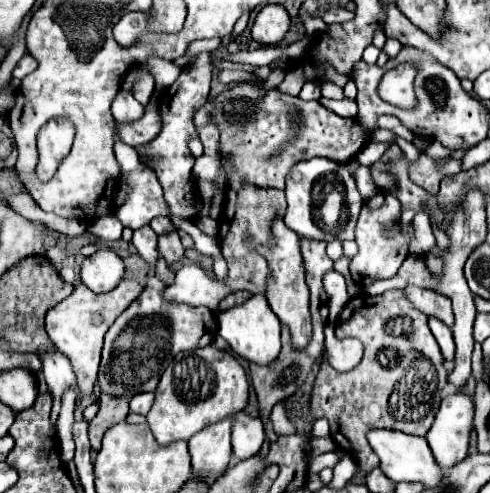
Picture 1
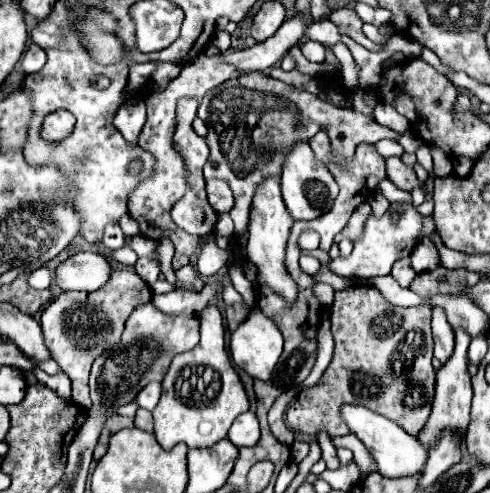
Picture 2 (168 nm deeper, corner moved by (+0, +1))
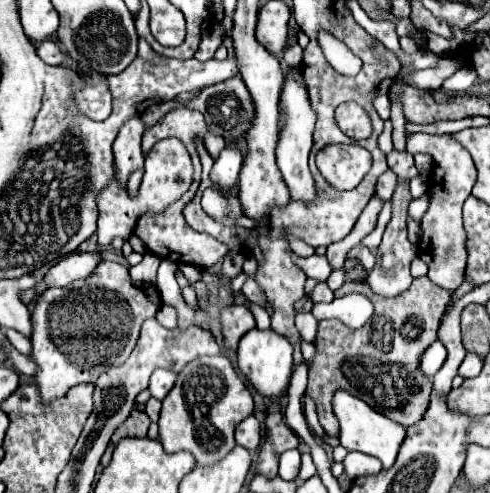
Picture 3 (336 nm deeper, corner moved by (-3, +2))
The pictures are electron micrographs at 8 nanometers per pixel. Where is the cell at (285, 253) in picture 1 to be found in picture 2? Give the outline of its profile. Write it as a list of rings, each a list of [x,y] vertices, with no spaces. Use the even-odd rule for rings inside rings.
[[[276,175],[266,177],[254,191],[252,197],[252,207],[250,207],[250,225],[248,225],[248,243],[246,243],[246,251],[248,251],[248,259],[258,267],[260,271],[260,283],[266,283],[268,287],[274,289],[274,293],[278,293],[282,299],[286,299],[288,303],[296,301],[298,289],[296,283],[292,281],[292,277],[288,277],[288,271],[284,269],[284,249],[286,249],[286,241],[288,241],[288,233],[292,227],[294,219],[290,217],[282,195],[280,195],[280,181]]]

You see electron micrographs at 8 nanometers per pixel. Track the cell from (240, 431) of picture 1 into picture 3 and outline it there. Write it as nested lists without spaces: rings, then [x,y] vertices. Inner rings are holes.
[[[249,416],[235,428],[235,440],[239,446],[247,450],[255,450],[261,442],[261,424],[257,422],[255,416]]]

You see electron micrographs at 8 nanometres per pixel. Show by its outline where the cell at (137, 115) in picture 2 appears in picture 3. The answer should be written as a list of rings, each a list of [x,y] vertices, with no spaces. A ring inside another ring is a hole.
[[[133,116],[123,124],[123,128],[117,134],[117,140],[113,142],[113,156],[115,156],[115,168],[117,178],[125,186],[127,176],[143,166],[143,150],[141,150],[141,136],[143,136],[143,120],[139,116]]]

